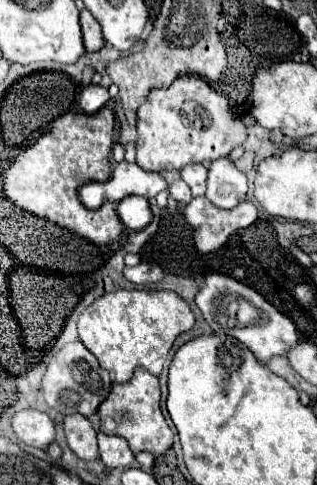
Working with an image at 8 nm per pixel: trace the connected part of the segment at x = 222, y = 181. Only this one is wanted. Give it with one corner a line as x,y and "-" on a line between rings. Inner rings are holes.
222,157
210,163
206,197
214,205
222,209
232,209
240,201
244,201
246,191
248,191
248,177
234,165
230,157

